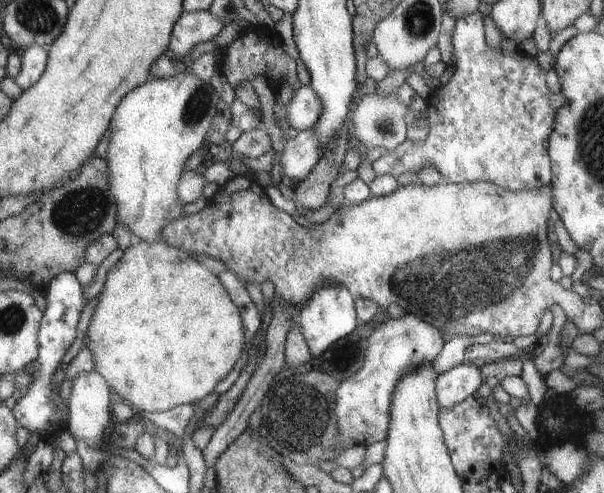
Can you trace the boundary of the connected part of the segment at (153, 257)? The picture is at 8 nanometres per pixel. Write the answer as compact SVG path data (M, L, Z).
M157 240L134 241L134 244L131 244L124 251L123 256L109 269L94 314L90 319L87 334L87 348L94 356L94 370L107 380L113 392L123 397L125 403L135 405L137 409L145 412L164 412L181 404L193 404L202 400L208 393L213 392L215 385L233 369L244 347L243 319L239 315L239 309L233 305L229 293L223 289L221 281L211 271L201 267L191 255L183 253L181 248L167 245L165 242L159 243Z

